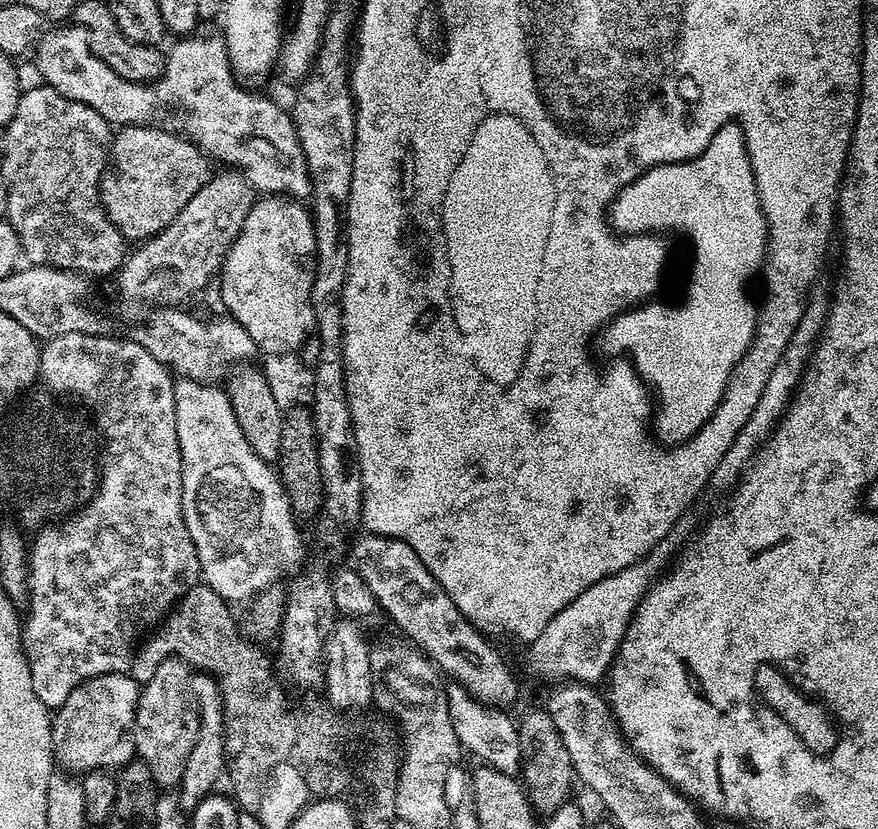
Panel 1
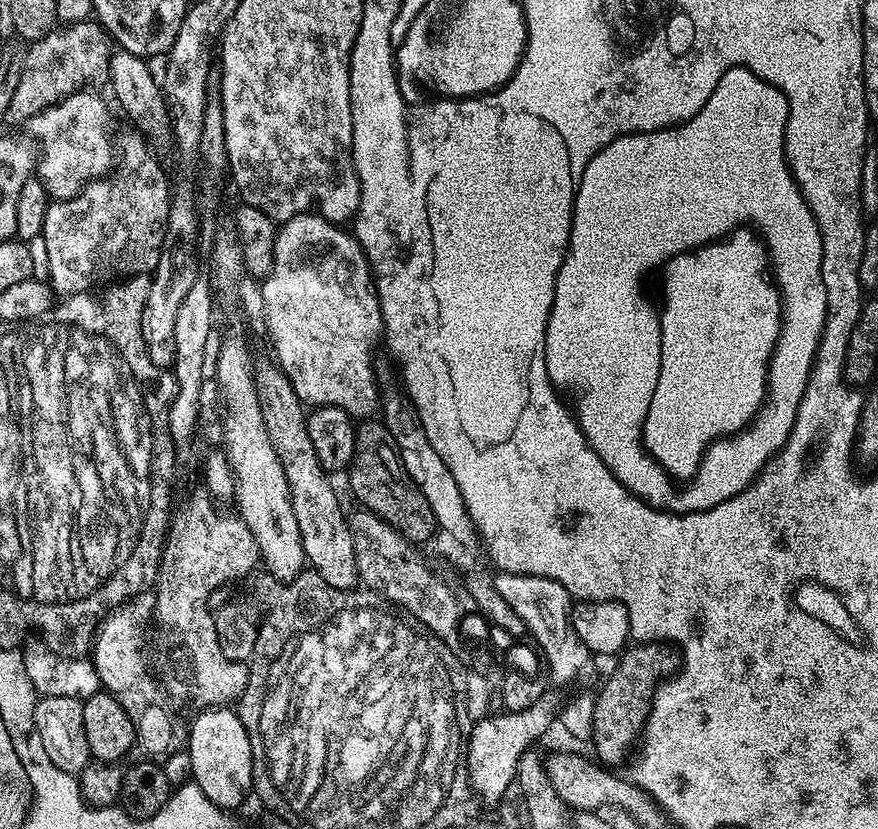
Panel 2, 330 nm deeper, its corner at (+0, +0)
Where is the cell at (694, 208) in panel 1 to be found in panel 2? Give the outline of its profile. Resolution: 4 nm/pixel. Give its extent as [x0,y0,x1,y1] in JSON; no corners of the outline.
[544,68,826,514]

